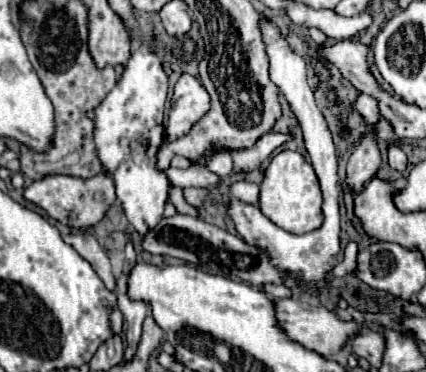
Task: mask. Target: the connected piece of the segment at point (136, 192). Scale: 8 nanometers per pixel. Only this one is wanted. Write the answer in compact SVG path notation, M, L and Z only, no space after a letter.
M136 42L130 50L128 62L124 64L120 80L94 108L94 144L98 160L102 162L104 172L114 178L118 200L138 234L144 234L150 226L154 226L154 222L158 222L158 218L162 218L170 190L166 172L156 166L156 154L164 144L162 114L166 88L168 78L154 48L144 42Z

